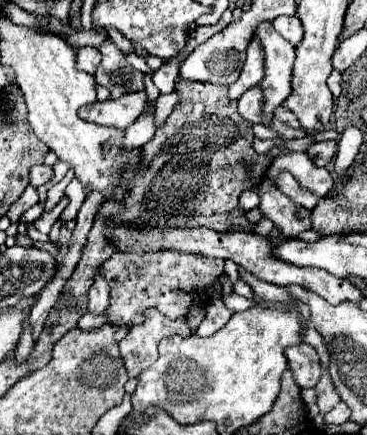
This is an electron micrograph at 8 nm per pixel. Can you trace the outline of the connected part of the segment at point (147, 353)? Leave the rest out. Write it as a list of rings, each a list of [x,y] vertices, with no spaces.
[[[156,308],[146,310],[146,320],[130,328],[128,336],[120,342],[120,354],[128,376],[140,376],[154,360],[158,358],[158,342],[166,336],[190,336],[192,328],[188,326],[186,318],[170,320]]]

